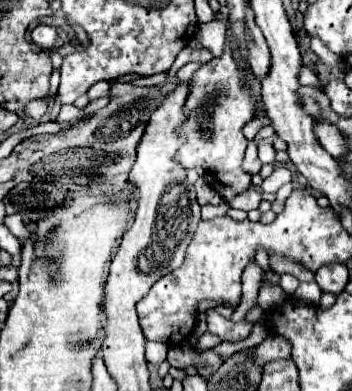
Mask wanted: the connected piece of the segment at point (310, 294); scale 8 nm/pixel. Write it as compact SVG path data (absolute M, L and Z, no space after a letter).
M316 281L300 283L300 287L298 287L298 289L296 289L296 293L294 293L294 297L296 297L296 299L302 299L302 301L306 301L306 303L314 303L314 305L318 305L320 295L322 295L322 291L318 289Z

